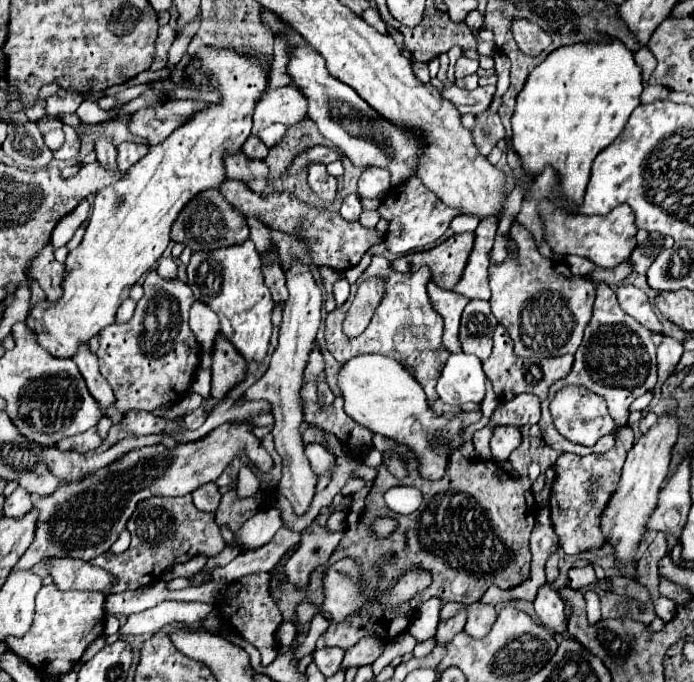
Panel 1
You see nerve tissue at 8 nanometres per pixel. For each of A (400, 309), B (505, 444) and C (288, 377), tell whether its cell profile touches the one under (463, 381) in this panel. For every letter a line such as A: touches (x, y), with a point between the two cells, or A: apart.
A: touches (438, 377)
B: apart
C: apart

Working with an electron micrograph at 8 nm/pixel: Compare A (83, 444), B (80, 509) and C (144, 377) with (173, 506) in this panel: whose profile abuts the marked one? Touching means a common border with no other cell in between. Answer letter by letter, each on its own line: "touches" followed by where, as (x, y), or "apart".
A: apart
B: touches (154, 496)
C: apart

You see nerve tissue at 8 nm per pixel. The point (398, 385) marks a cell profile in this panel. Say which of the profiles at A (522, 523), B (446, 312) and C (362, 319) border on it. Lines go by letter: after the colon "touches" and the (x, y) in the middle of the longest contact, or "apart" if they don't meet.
A: touches (446, 471)
B: apart
C: apart

